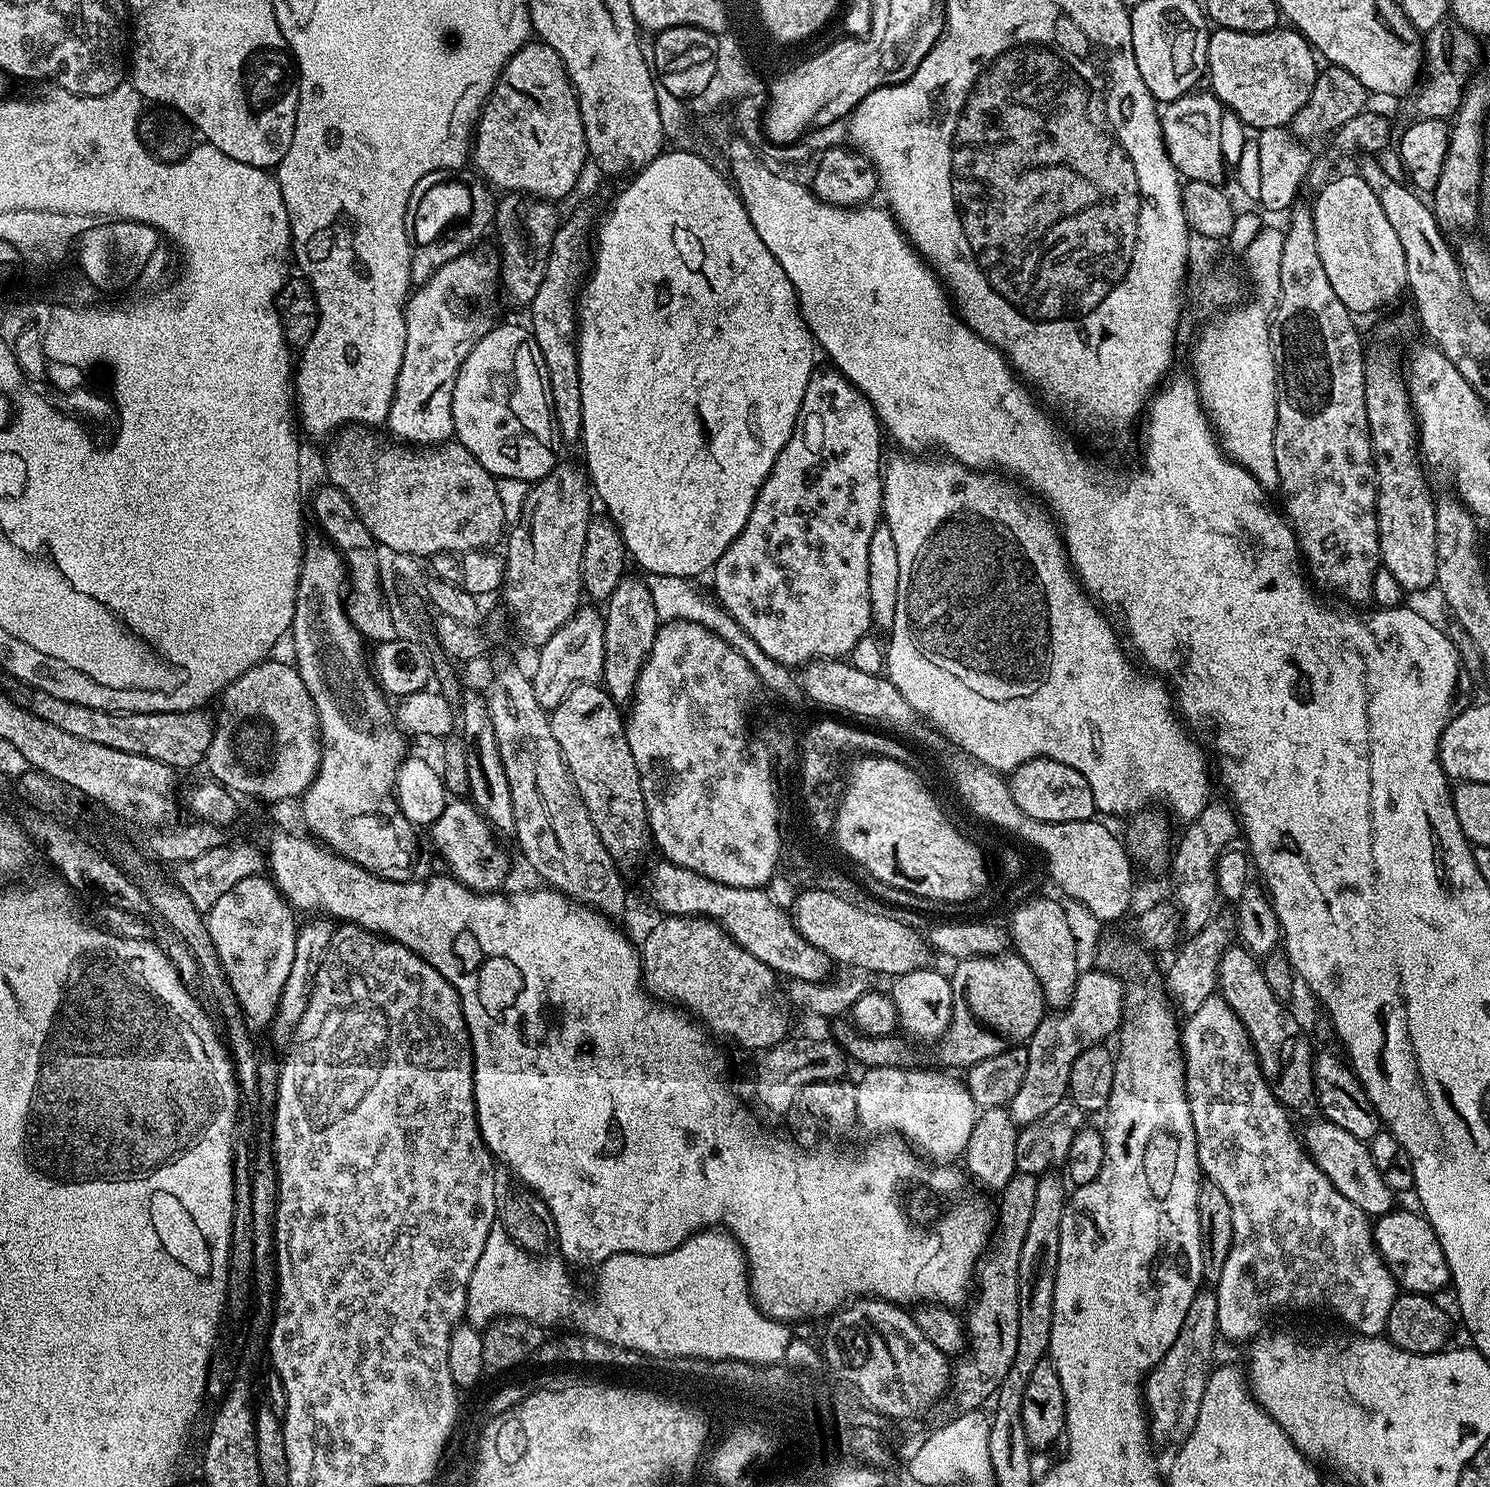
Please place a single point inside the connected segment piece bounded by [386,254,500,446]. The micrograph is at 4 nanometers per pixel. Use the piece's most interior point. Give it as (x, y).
(445, 317)

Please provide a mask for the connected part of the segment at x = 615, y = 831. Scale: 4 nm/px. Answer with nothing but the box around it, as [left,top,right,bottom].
[550,683,650,869]

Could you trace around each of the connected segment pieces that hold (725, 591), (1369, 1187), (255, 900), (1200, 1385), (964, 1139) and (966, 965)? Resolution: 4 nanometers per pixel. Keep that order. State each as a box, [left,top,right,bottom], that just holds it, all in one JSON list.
[[711,371,884,666],[1302,1118,1394,1218],[206,874,297,1030],[1144,1290,1218,1445],[855,1068,978,1162],[940,954,1046,1070]]

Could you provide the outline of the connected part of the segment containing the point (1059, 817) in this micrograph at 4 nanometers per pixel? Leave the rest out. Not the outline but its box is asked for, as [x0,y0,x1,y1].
[1008,756,1097,822]

